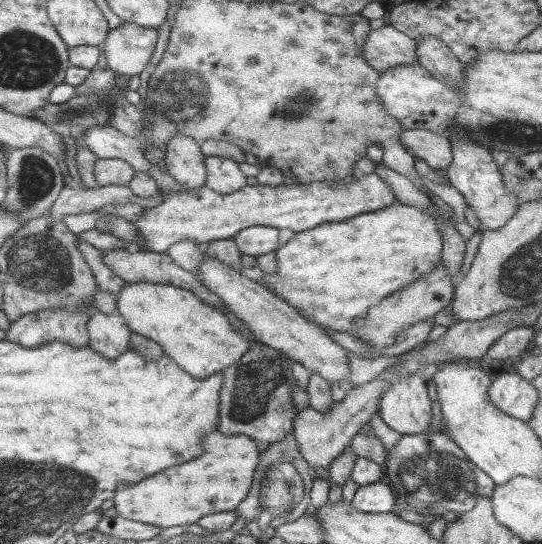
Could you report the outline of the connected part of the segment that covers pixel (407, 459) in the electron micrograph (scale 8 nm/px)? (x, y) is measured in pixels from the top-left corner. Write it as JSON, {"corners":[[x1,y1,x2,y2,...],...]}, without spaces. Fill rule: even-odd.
{"corners":[[444,433,402,435,400,442,386,452,381,481,394,486,398,494,403,494,406,501,416,507,430,506,430,515,438,515,449,523,458,521,457,514,469,512,476,505,478,497,493,495,495,482,483,470,480,470,466,453]]}

